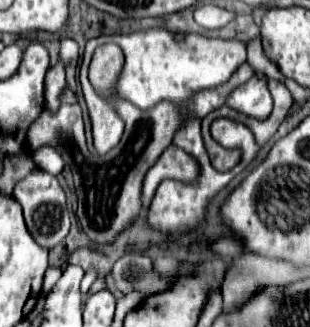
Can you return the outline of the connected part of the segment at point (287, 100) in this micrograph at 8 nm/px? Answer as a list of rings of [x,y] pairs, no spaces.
[[[268,79],[268,89],[270,90],[272,98],[280,98],[280,108],[288,108],[288,110],[292,108],[292,95],[283,82]]]

